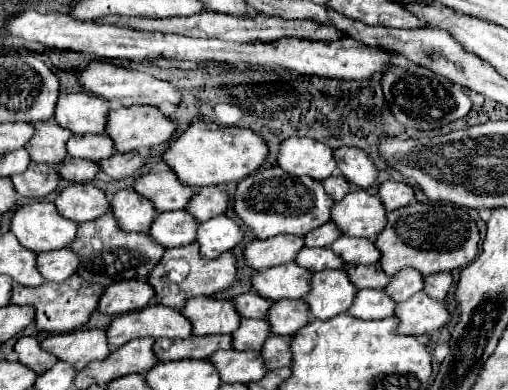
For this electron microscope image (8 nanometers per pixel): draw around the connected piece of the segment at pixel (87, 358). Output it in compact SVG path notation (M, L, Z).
M77 330L67 334L55 334L41 340L45 350L51 350L59 360L71 362L77 370L83 370L93 360L105 360L111 354L105 330Z

